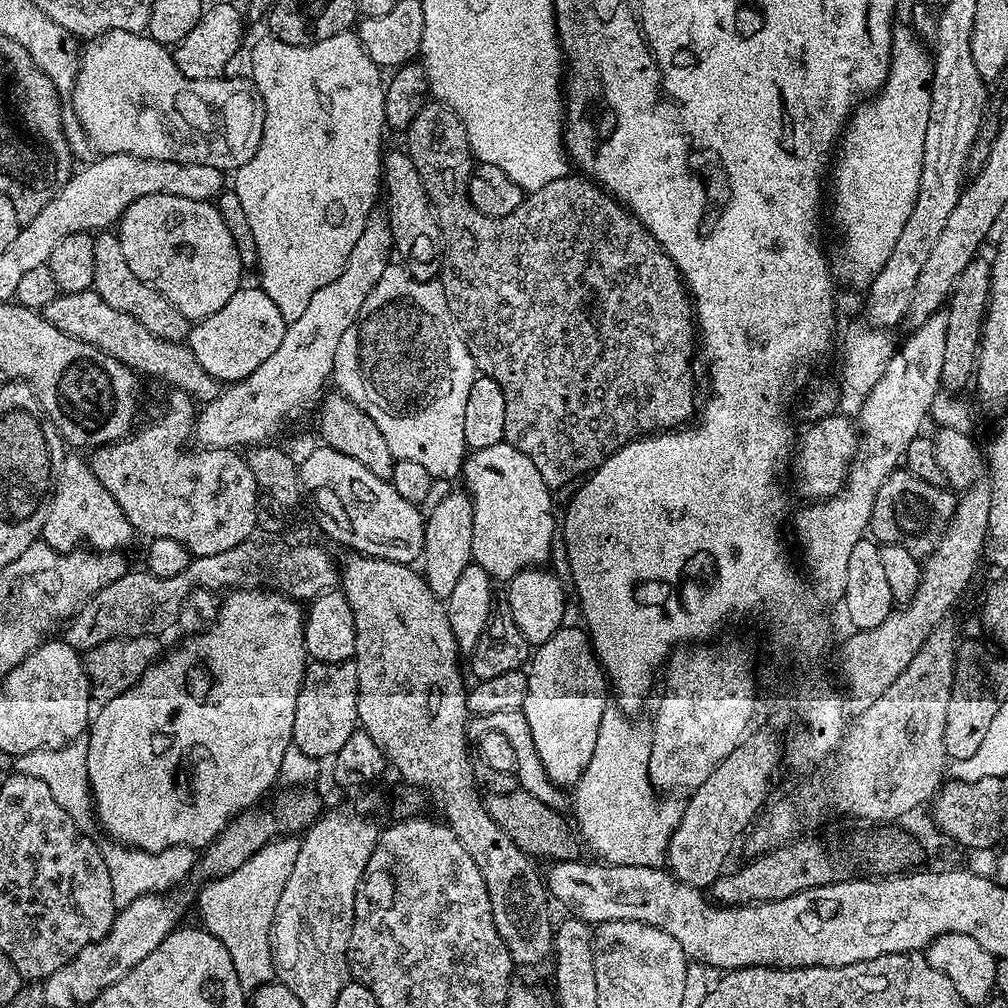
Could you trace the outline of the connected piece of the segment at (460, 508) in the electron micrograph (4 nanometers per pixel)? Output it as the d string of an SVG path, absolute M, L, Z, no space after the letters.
M467 491L448 492L429 512L424 521L424 550L422 553L422 575L428 581L434 595L446 598L454 590L462 570L473 563L474 506Z

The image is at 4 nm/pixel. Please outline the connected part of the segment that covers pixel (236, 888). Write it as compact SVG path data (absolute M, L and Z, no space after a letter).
M254 854L229 876L209 879L209 884L200 892L200 912L204 915L202 926L214 934L226 950L230 950L234 974L238 974L238 982L248 994L277 979L271 956L271 922L283 886L291 873L288 871L288 856L268 856L264 864L260 864L260 860L264 860L264 856Z

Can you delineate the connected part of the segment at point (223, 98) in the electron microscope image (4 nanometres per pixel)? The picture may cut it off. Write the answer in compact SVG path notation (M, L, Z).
M114 30L113 32L104 33L103 36L89 39L85 44L88 45L85 48L83 45L82 51L79 53L79 68L75 84L70 91L70 98L72 98L72 108L76 111L77 118L80 119L80 128L88 135L89 142L97 148L97 153L111 154L121 152L122 154L130 154L142 159L162 159L178 163L204 163L221 170L238 169L250 158L254 158L254 154L258 150L260 139L262 138L264 113L258 99L258 93L251 79L228 80L229 78L221 78L218 80L191 80L190 78L186 78L186 74L182 74L182 70L178 70L175 55L165 45L158 43L157 40L153 40L151 36L139 32Z

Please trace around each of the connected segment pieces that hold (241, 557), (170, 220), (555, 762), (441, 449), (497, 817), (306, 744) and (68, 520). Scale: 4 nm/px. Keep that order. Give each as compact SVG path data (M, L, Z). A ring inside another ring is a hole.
M243 540L238 546L230 550L222 550L222 554L210 554L209 556L198 556L193 559L186 570L174 574L170 578L155 576L153 572L147 570L129 570L125 576L110 582L102 590L92 593L90 599L85 601L76 612L69 616L64 625L62 639L65 644L75 648L77 652L86 654L91 648L97 648L100 644L105 644L111 640L129 640L130 638L142 638L143 636L163 637L163 632L167 628L175 629L178 615L176 610L179 604L188 597L189 592L200 590L232 590L237 586L248 586L252 580L252 540Z
M168 193L148 194L120 217L118 235L130 270L163 294L190 322L218 314L242 287L238 250L215 203Z
M568 627L559 628L531 653L523 707L545 770L553 783L561 786L579 784L581 774L590 766L590 754L594 754L594 742L598 742L598 730L606 710L606 673L592 651L591 639L583 627Z
M393 262L388 264L386 270L382 270L382 278L378 278L378 286L374 286L374 290L370 290L370 298L366 298L366 302L362 302L362 310L358 314L354 326L350 326L350 330L346 330L346 334L342 334L342 342L338 342L338 354L334 354L332 380L334 384L340 387L337 388L339 395L350 398L359 408L366 410L366 414L370 414L370 418L374 418L374 426L378 426L378 430L382 430L382 438L386 438L386 446L390 446L390 454L393 458L396 460L409 460L410 462L420 463L437 481L452 480L455 476L457 479L457 477L461 475L466 456L466 445L462 426L466 423L466 397L470 394L468 384L474 386L478 369L473 357L468 360L471 354L468 349L467 340L463 340L461 344L440 344L440 346L442 346L442 350L440 350L442 354L440 354L440 352L434 354L434 350L430 350L432 338L428 338L428 324L394 324L394 302L396 302L396 300L400 300L400 302L404 300L404 298L402 298L402 296L404 296L402 292L404 292L404 288L408 286L408 279L412 277L407 267L405 267L403 263L399 263L400 262ZM430 352L432 352L432 356L438 358L438 354L440 354L440 358L442 358L442 360L436 360L438 364L442 362L442 366L436 368L436 374L432 374L434 378L430 378L430 368L428 368L428 364L430 364ZM418 362L422 362L422 364L426 362L426 376L418 372ZM422 382L424 382L424 394L426 394L426 406L424 406L424 408L422 408ZM430 388L434 390L434 402L432 402L432 406L430 406L430 392L428 392Z
M523 790L510 794L494 794L486 800L490 818L498 822L516 846L533 858L550 858L549 861L574 861L581 857L582 844L572 829L571 823L564 818L563 811L556 811L534 795Z
M355 659L346 662L312 662L304 669L304 681L300 698L300 707L294 715L292 744L307 756L313 756L317 762L335 758L338 750L346 746L346 738L358 731L358 666Z
M80 454L65 455L48 501L48 513L42 533L43 543L59 552L71 552L81 546L97 552L127 549L134 537L132 523L126 518L119 500L115 500L92 473L92 465Z

